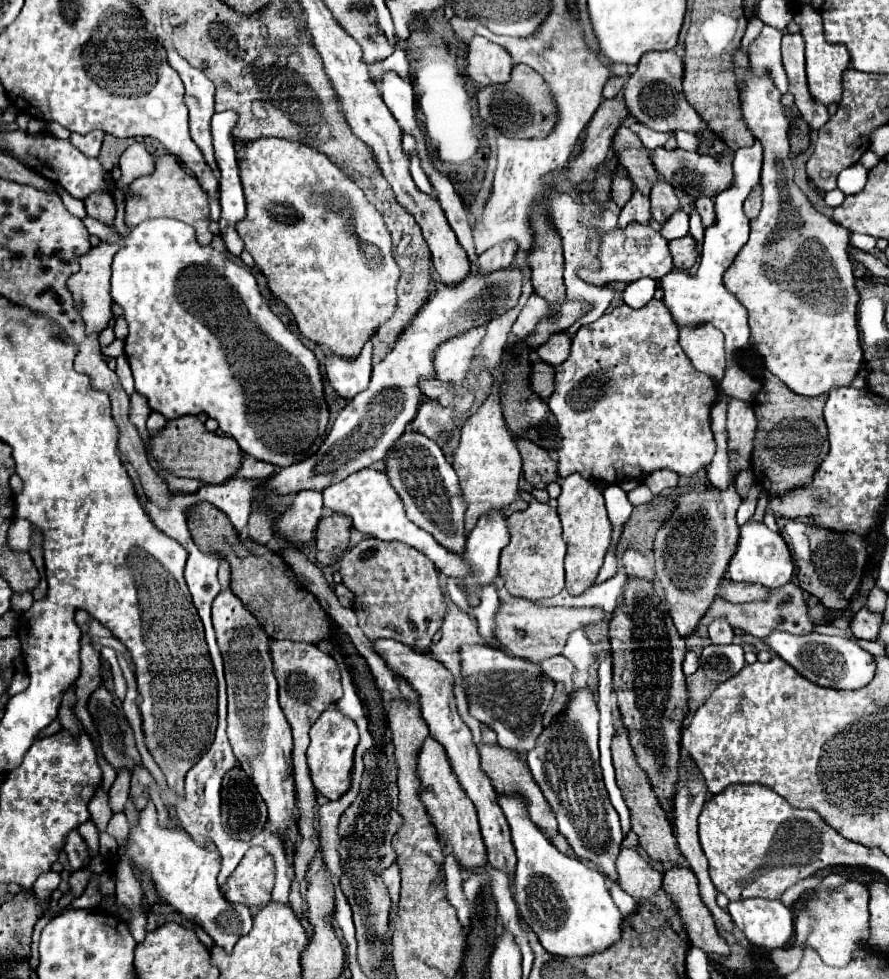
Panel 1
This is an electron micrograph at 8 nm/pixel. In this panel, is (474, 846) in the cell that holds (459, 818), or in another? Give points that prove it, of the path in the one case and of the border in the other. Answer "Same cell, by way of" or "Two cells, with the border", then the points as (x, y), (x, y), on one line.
Same cell, by way of (475, 835)

